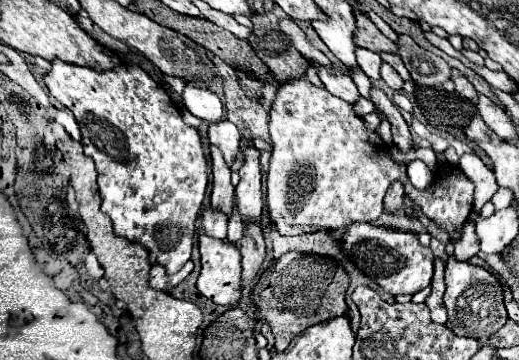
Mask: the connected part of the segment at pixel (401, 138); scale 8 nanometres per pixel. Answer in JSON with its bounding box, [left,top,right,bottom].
[371,88,413,152]

